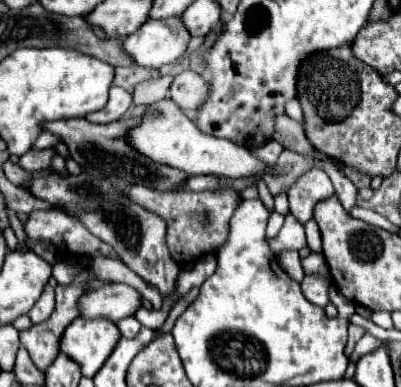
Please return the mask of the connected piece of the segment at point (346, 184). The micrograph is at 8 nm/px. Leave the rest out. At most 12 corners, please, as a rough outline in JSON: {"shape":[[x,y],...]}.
{"shape":[[334,165],[316,167],[324,169],[332,179],[334,191],[346,211],[356,207],[358,189]]}

